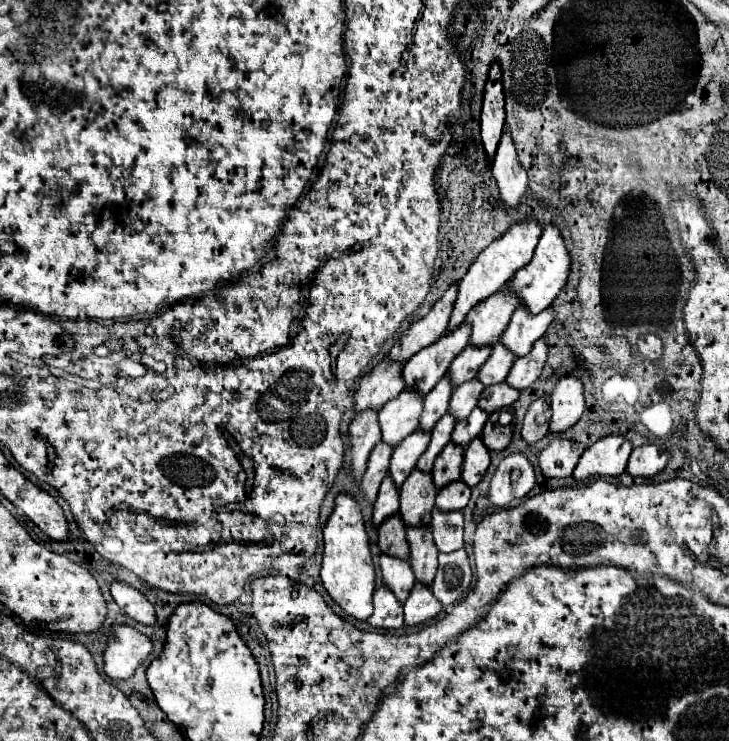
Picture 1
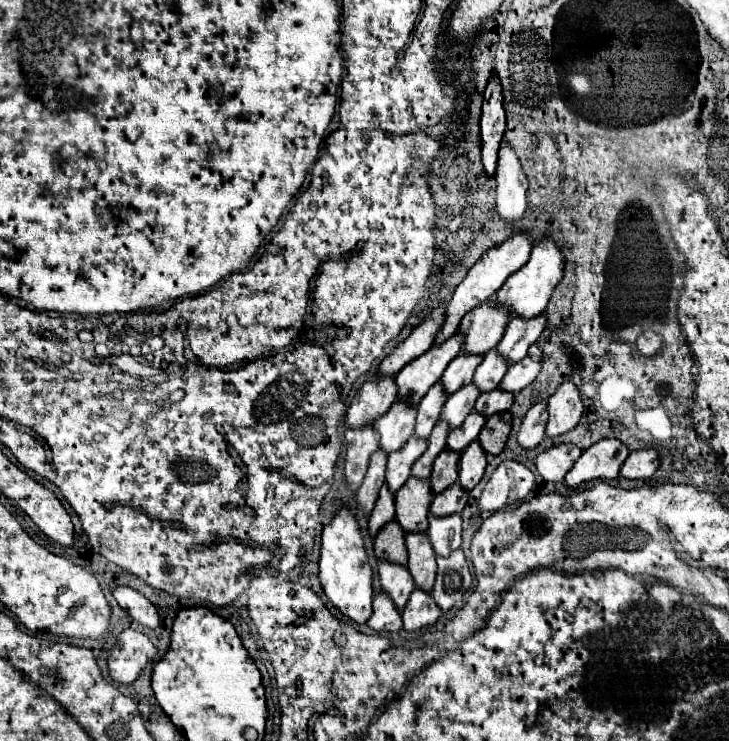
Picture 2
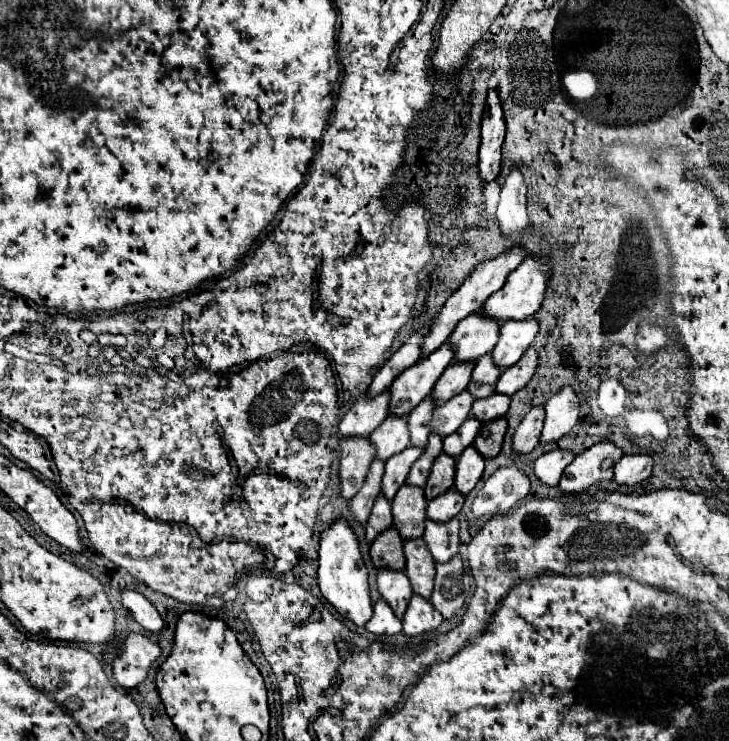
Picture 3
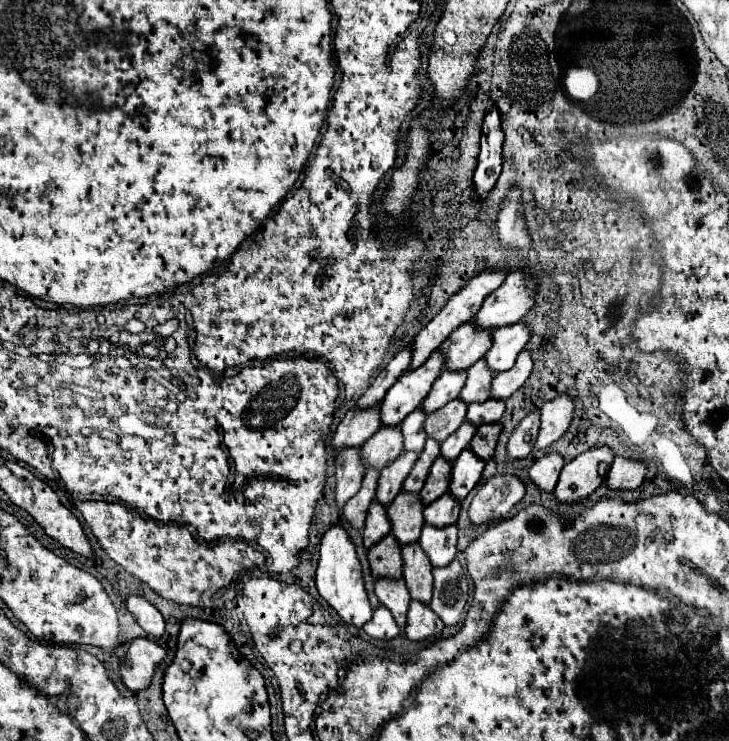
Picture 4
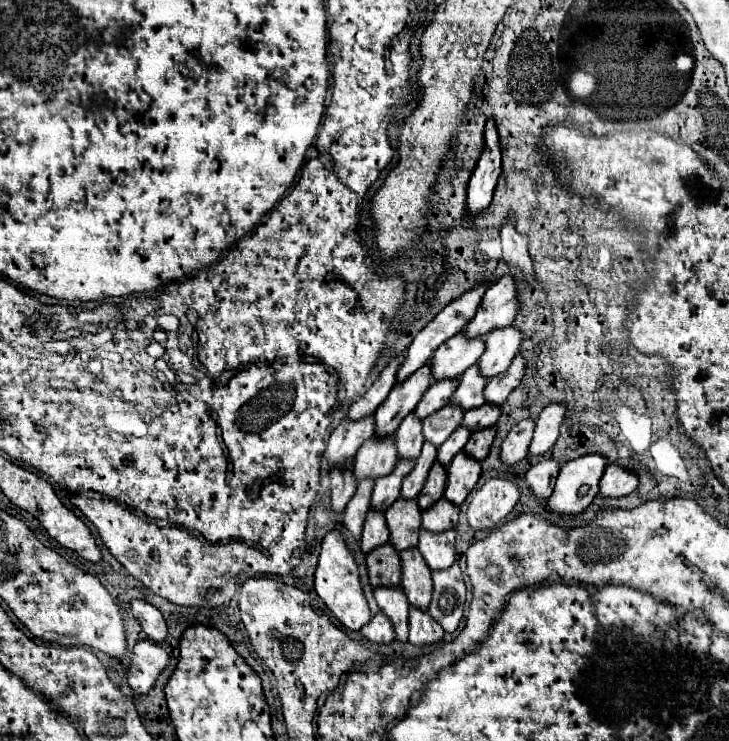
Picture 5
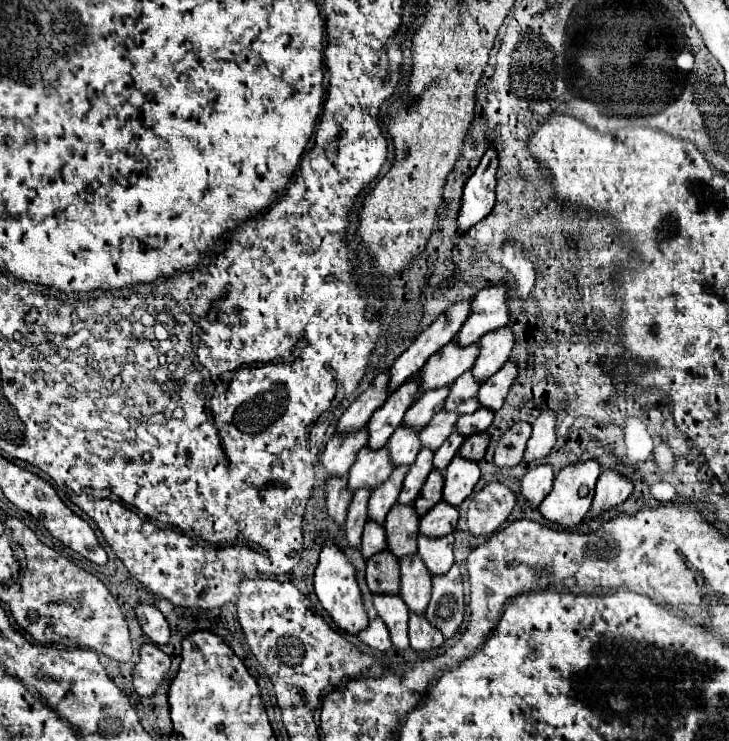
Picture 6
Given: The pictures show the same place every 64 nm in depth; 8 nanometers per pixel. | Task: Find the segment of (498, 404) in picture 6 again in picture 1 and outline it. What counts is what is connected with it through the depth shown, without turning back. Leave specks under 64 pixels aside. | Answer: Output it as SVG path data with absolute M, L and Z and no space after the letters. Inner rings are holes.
M540 338L536 340L536 344L532 346L528 356L522 356L520 360L514 360L508 376L506 376L506 384L516 388L516 390L524 390L528 388L542 372L544 362L546 362L546 342Z

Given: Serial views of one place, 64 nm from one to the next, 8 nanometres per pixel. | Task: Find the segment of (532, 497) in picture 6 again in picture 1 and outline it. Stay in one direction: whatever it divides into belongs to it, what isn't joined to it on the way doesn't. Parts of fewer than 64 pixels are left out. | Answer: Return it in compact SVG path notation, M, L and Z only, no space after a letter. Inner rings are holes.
M554 440L540 454L540 468L546 478L566 478L576 468L582 452L586 448L572 440Z

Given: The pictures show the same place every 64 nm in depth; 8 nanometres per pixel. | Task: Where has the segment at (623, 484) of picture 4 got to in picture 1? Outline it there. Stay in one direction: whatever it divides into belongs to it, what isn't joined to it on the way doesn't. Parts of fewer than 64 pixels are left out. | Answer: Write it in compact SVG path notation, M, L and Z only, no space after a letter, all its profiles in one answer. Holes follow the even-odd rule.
M654 444L640 446L640 448L632 450L626 472L630 476L654 476L666 466L668 458L670 458L668 452Z

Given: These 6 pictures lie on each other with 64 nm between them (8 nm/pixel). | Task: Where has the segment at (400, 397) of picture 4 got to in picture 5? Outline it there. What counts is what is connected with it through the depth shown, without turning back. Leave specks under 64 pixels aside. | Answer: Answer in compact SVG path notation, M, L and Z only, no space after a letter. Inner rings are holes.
M424 364L420 370L416 370L412 376L408 376L408 380L396 384L392 388L392 392L388 394L388 398L384 400L384 404L380 404L376 408L374 420L376 420L376 432L374 436L378 440L392 436L392 432L396 432L398 424L414 410L414 406L420 402L422 394L428 390L430 386L430 372L428 372L428 364Z

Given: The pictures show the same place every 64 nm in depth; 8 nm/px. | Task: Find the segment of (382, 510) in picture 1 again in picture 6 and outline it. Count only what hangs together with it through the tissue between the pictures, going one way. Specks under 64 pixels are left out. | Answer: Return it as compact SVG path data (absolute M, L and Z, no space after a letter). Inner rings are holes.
M366 524L364 534L362 534L362 546L360 552L366 560L374 556L376 552L386 550L386 540L384 540L384 528L380 524Z

